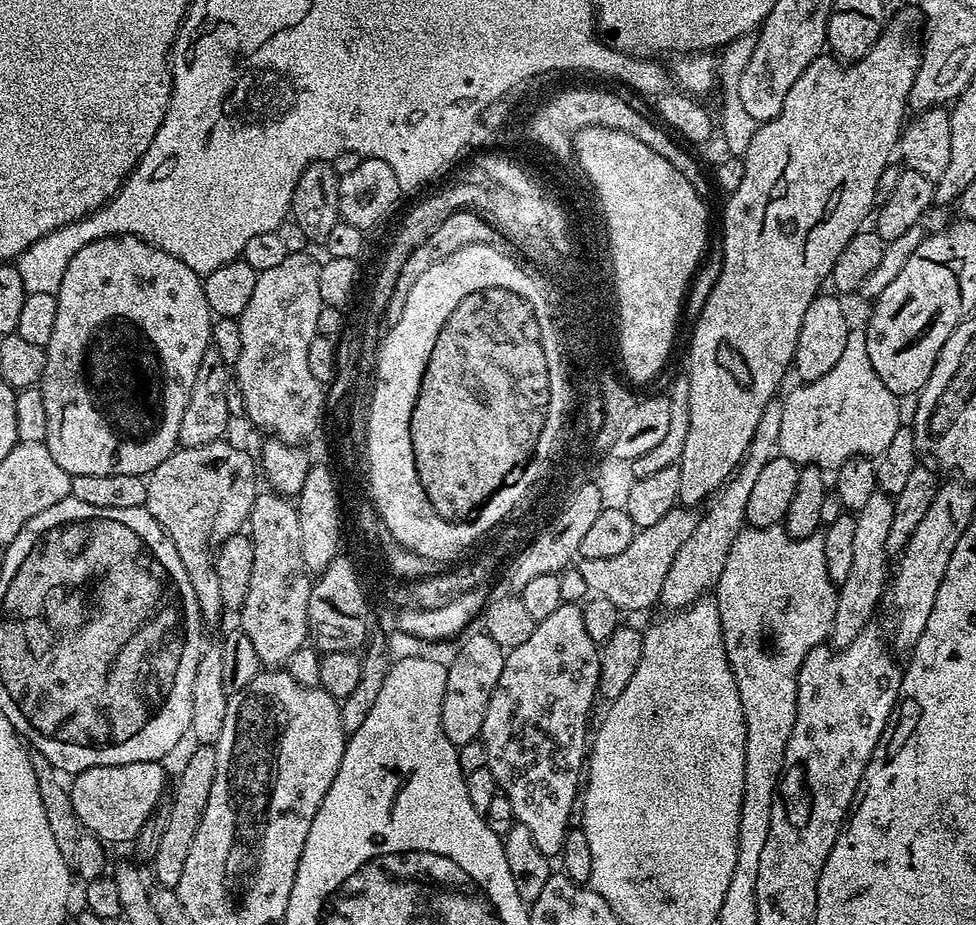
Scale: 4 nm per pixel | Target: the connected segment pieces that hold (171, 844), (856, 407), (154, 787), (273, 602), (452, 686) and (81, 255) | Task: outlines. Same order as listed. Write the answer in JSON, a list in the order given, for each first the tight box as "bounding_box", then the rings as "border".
[{"bounding_box":[152,746,216,890],"border":[[[196,746],[189,754],[180,777],[175,777],[174,787],[170,792],[172,805],[168,808],[168,821],[160,832],[160,841],[156,844],[156,857],[152,860],[152,872],[156,875],[156,884],[162,888],[173,890],[182,878],[182,870],[186,866],[186,858],[190,855],[190,845],[194,842],[194,834],[198,834],[198,826],[202,822],[202,814],[206,810],[206,802],[210,802],[210,788],[214,786],[216,773],[216,750],[212,746]]]},{"bounding_box":[779,331,902,470],"border":[[[849,331],[846,348],[829,373],[820,380],[799,386],[782,403],[782,434],[779,455],[798,466],[839,470],[853,458],[883,457],[902,427],[898,398],[874,374],[866,350],[866,331]]]},{"bounding_box":[70,761,170,846],"border":[[[150,761],[142,764],[119,764],[105,768],[87,768],[84,772],[75,773],[71,781],[70,791],[74,802],[74,814],[80,820],[81,829],[96,835],[108,846],[111,844],[128,844],[148,824],[152,811],[160,804],[160,799],[165,799],[166,789],[170,784],[170,776],[164,773],[165,765],[160,762]]]},{"bounding_box":[238,495,314,666],"border":[[[257,495],[252,507],[250,535],[254,546],[254,574],[250,578],[250,594],[246,594],[238,620],[253,643],[261,665],[280,666],[305,647],[309,639],[308,607],[314,580],[302,558],[299,507],[291,499],[271,495]]]},{"bounding_box":[442,634,505,746],"border":[[[486,634],[472,636],[460,648],[453,664],[447,665],[446,694],[442,698],[442,730],[457,746],[471,744],[479,737],[486,712],[504,669],[505,653]]]},{"bounding_box":[38,242,214,477],"border":[[[92,242],[82,248],[66,269],[56,299],[54,335],[44,353],[46,370],[41,378],[38,391],[42,406],[46,406],[46,438],[44,444],[50,450],[54,462],[62,466],[69,476],[78,475],[136,475],[147,477],[161,462],[177,451],[180,444],[182,414],[190,402],[200,369],[204,367],[204,355],[210,351],[214,340],[214,313],[204,293],[201,277],[173,256],[150,252],[131,252],[128,248],[115,248],[112,242]]]}]

